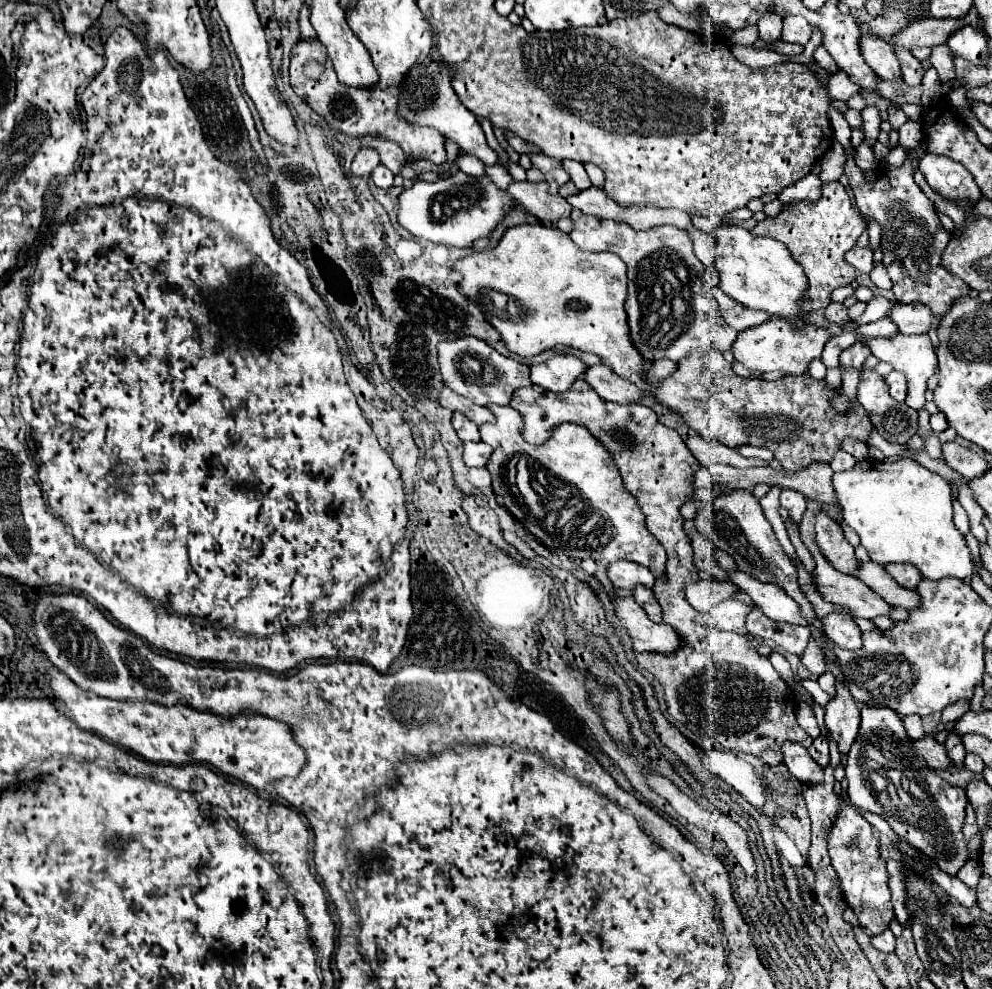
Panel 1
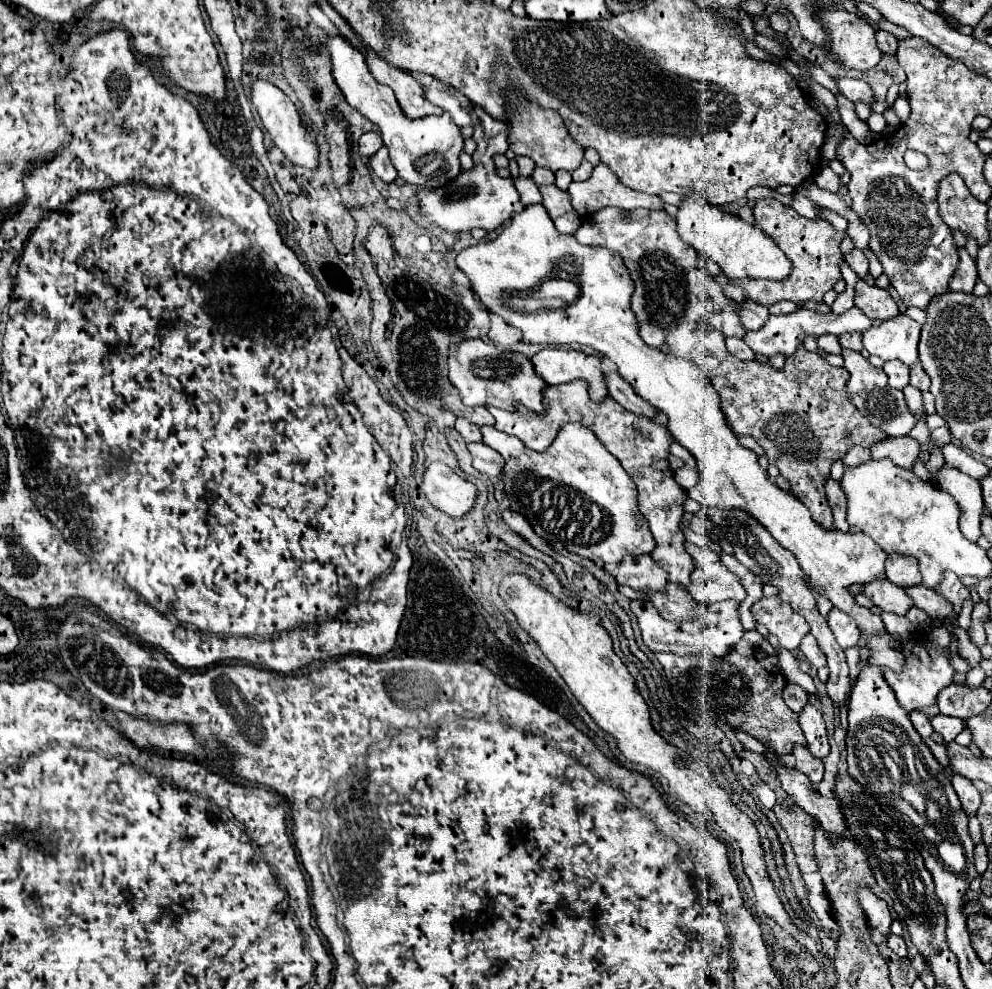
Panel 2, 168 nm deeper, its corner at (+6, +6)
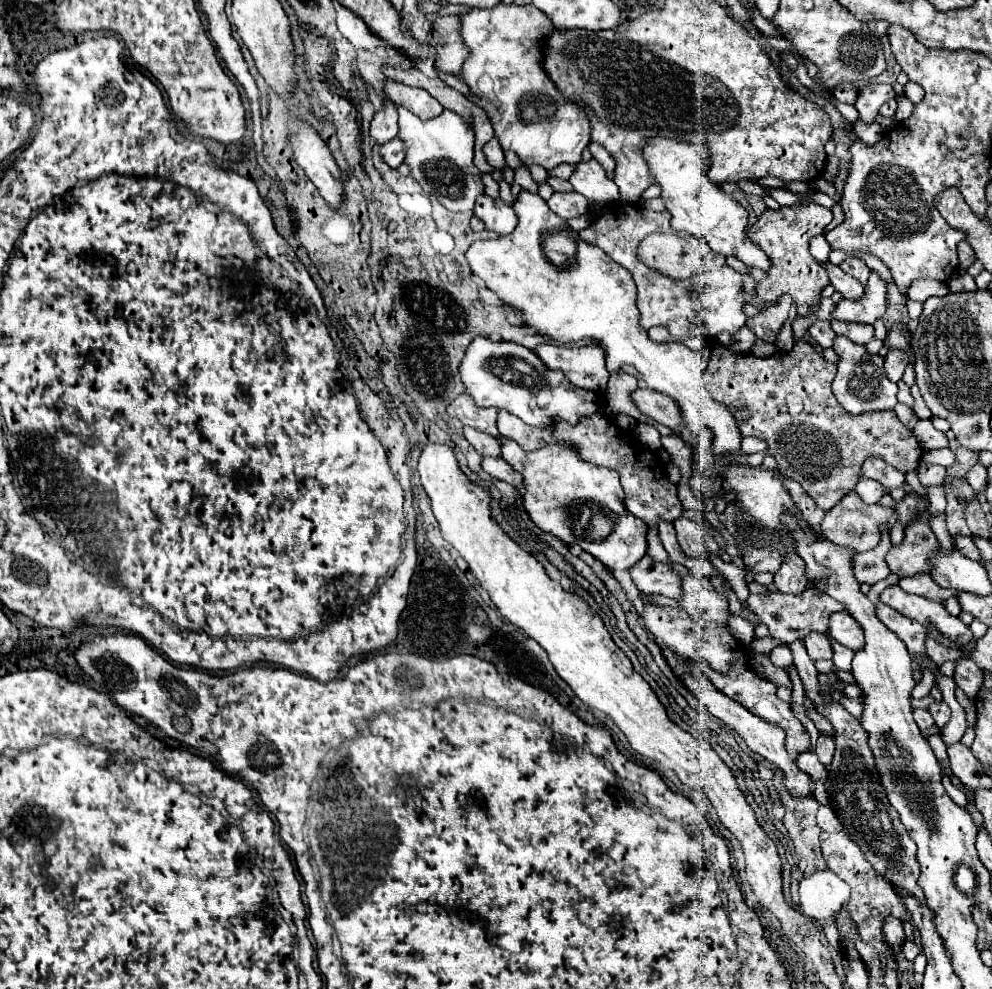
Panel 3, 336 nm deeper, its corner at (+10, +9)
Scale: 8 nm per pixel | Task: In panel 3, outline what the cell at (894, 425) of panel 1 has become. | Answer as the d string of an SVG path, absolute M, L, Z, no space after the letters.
M835 336L833 350L839 354L839 372L833 380L833 394L837 396L839 404L853 414L873 412L873 410L893 410L897 404L897 384L885 376L883 356L869 354L863 344L857 344L845 336Z

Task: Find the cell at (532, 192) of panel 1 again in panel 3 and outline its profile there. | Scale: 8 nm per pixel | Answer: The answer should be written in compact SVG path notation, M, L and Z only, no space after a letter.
M555 192L549 200L547 200L549 208L569 220L569 218L575 218L575 216L581 216L581 214L587 214L587 208L589 208L589 202L585 200L585 196L577 194L577 192L569 192L569 194L561 194L561 192Z

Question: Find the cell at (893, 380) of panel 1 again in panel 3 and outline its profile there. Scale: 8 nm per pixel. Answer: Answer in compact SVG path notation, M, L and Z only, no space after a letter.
M889 350L889 354L885 356L885 370L887 376L895 382L901 380L905 366L909 364L909 354L905 350Z

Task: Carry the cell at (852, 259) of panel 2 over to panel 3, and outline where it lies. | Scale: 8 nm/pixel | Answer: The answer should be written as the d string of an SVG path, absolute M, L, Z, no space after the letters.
M845 260L841 266L839 266L843 272L847 272L849 276L853 276L855 280L859 280L861 284L867 284L867 280L869 280L869 274L871 274L871 270L867 268L867 264L863 262L863 260Z

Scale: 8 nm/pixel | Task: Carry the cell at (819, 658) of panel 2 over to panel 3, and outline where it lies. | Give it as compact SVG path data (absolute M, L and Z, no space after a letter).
M811 632L809 636L805 636L805 646L807 652L813 660L821 660L821 658L833 658L833 648L831 648L831 640L825 634L819 632Z

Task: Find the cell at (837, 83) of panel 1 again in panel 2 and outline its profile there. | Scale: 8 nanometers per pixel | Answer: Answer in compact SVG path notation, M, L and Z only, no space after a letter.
M837 77L837 87L839 93L845 95L851 101L865 101L865 103L873 103L873 91L871 87L861 81L861 79L849 79L849 77Z

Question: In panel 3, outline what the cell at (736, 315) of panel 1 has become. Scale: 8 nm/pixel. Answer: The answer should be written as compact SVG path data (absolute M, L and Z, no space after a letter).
M781 296L775 306L763 310L755 318L749 318L747 320L747 328L751 328L751 332L755 332L757 338L761 338L765 342L775 342L777 334L779 334L779 330L783 326L783 322L787 320L789 308L791 308L789 296Z

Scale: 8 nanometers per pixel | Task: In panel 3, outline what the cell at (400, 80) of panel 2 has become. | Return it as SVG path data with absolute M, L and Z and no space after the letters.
M387 80L385 82L385 92L391 96L393 102L397 102L399 106L405 106L407 110L411 110L421 120L437 118L443 112L441 104L419 88L411 88L411 86L405 86L401 82Z

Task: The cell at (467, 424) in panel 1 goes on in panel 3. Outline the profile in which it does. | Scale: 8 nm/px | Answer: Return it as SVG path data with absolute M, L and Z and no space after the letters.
M465 428L465 438L469 440L469 444L481 454L481 456L493 456L493 458L501 458L501 442L493 436L487 436L483 432L477 432L473 428Z

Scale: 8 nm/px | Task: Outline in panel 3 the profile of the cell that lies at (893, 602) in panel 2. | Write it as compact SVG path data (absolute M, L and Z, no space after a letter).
M897 584L887 586L879 598L885 604L889 604L891 608L895 608L897 612L901 612L903 616L917 620L921 626L925 626L925 628L933 626L939 634L943 634L945 638L955 642L957 648L963 648L975 640L971 628L967 624L963 624L957 616L951 616L945 610L945 606L939 602L933 602L933 600L927 600L927 598L921 598L915 594L907 594Z

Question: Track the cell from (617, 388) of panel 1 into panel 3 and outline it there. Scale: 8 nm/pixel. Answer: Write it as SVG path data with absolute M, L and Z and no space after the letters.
M637 388L633 394L631 394L631 400L635 402L635 406L649 418L653 418L655 422L671 428L671 430L677 430L683 426L683 414L681 414L681 408L677 406L677 402L667 396L667 394L661 394L661 392L655 392L655 390L649 390L649 388Z

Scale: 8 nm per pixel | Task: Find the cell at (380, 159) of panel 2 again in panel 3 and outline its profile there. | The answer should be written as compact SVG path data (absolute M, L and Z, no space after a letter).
M399 136L393 138L393 140L389 140L387 144L383 144L381 154L383 154L383 160L391 168L399 168L403 164L403 160L405 160L405 144L403 144L403 140Z

